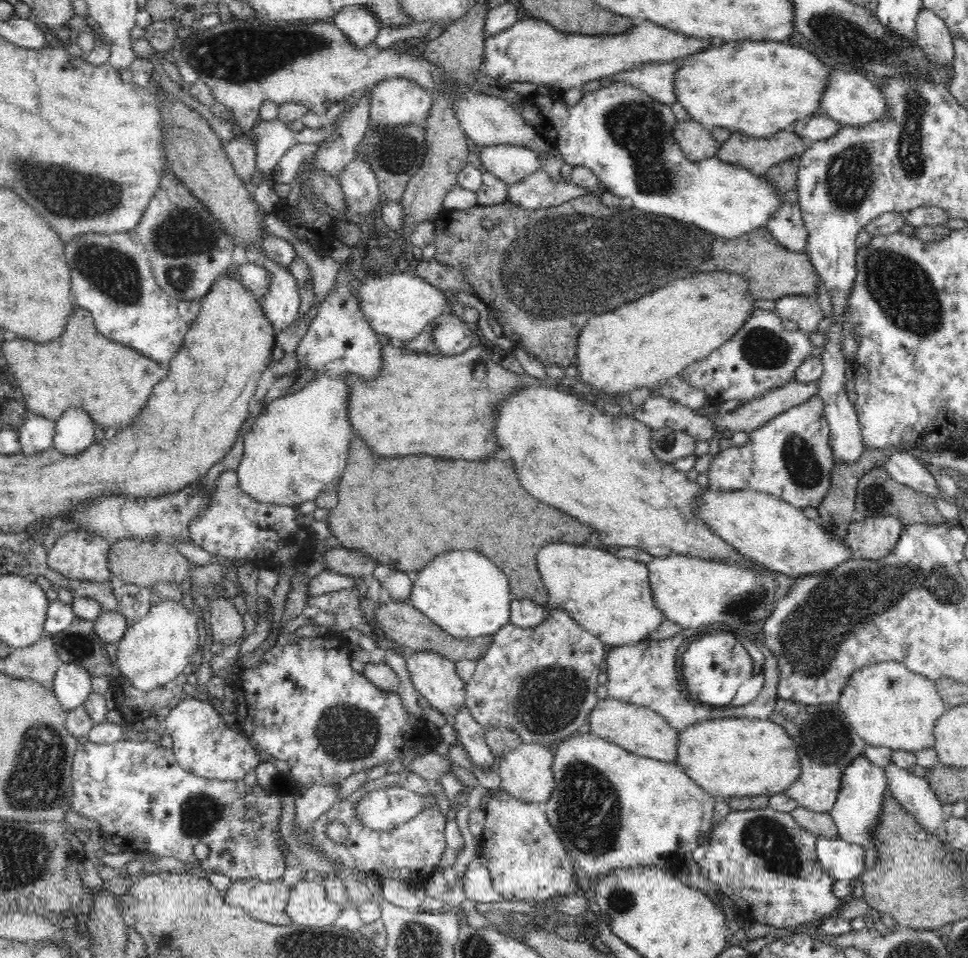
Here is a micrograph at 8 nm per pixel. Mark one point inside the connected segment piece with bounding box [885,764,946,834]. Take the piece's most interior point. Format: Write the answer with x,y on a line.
913,792

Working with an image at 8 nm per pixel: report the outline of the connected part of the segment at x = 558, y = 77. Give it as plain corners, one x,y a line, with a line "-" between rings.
527,16
527,19
516,22
486,40
482,66
485,66
490,78
504,84
532,82
542,90
558,88
560,92
566,92
604,76
627,72
638,65
677,62
680,58
698,52
700,48
706,48
708,44
710,42
704,42
702,38
688,38
686,34
676,34
644,20
640,20
625,33
584,35
564,33
542,20

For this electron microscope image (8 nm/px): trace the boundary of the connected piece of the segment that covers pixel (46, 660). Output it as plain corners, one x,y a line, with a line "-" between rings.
45,635
26,648
13,650
4,661
4,670
1,672
14,678
39,682
52,691
54,676
60,664
52,639

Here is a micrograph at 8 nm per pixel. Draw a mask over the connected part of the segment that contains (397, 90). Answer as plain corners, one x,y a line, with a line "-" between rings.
407,78
384,79
377,85
370,87
368,96
371,99
368,126
375,129
392,128
397,126
420,125
424,126
432,110
433,99
424,87

